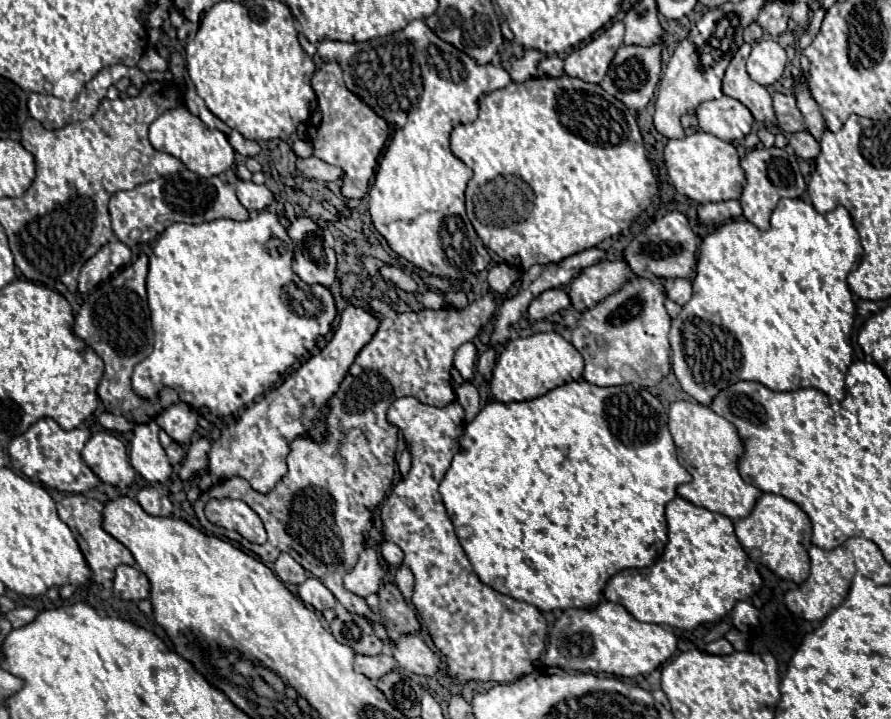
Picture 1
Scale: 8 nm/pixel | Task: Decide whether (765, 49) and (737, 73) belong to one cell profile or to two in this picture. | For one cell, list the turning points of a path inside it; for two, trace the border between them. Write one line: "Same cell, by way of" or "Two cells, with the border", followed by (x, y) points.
Two cells, with the border (752, 44), (753, 49), (747, 59), (747, 73), (749, 73), (749, 77), (755, 83), (767, 87)

